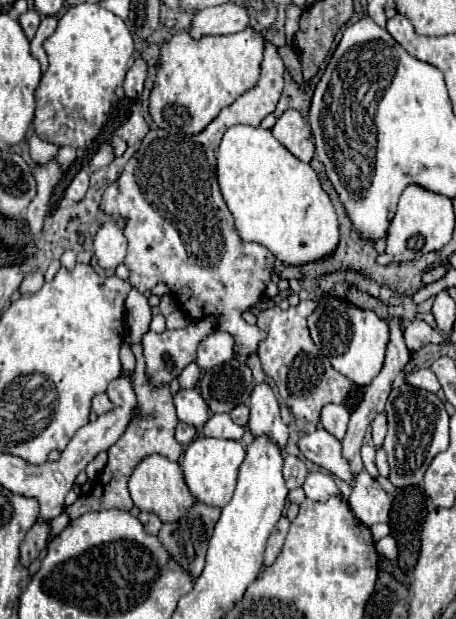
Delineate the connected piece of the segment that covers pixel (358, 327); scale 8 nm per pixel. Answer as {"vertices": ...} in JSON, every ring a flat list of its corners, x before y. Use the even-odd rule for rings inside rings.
{"vertices":[[326,293,324,299,320,299,318,309,308,317,308,327,316,347,330,359,332,367,358,387,366,387,380,373,388,347,388,323,374,311,358,309]]}

